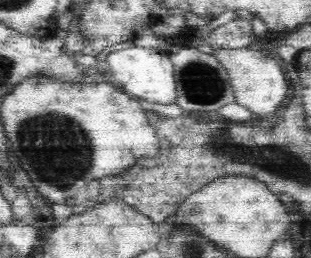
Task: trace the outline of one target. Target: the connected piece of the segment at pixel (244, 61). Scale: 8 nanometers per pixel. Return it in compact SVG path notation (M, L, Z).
M217 47L214 48L213 55L228 72L237 103L247 106L257 114L263 114L264 119L271 116L281 106L289 86L287 75L283 73L275 58L265 56L262 50L253 50L249 47Z

